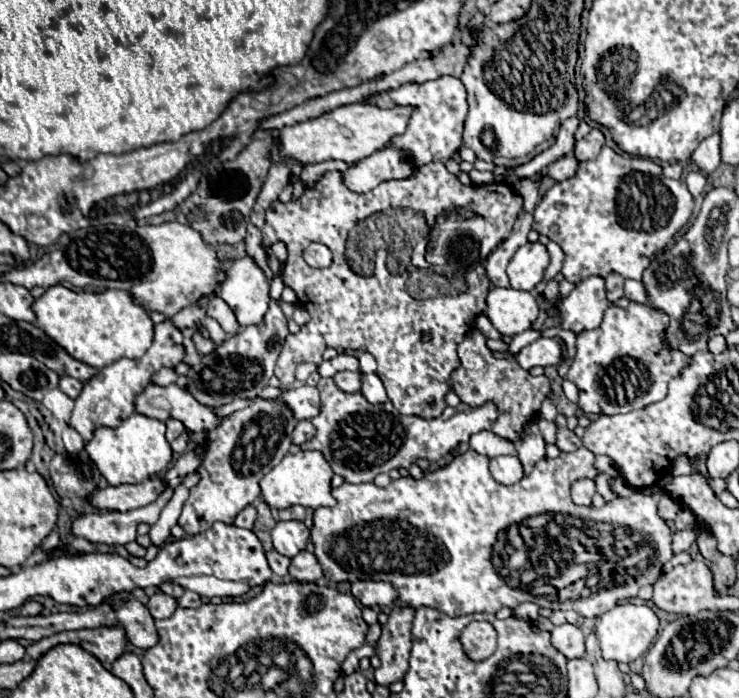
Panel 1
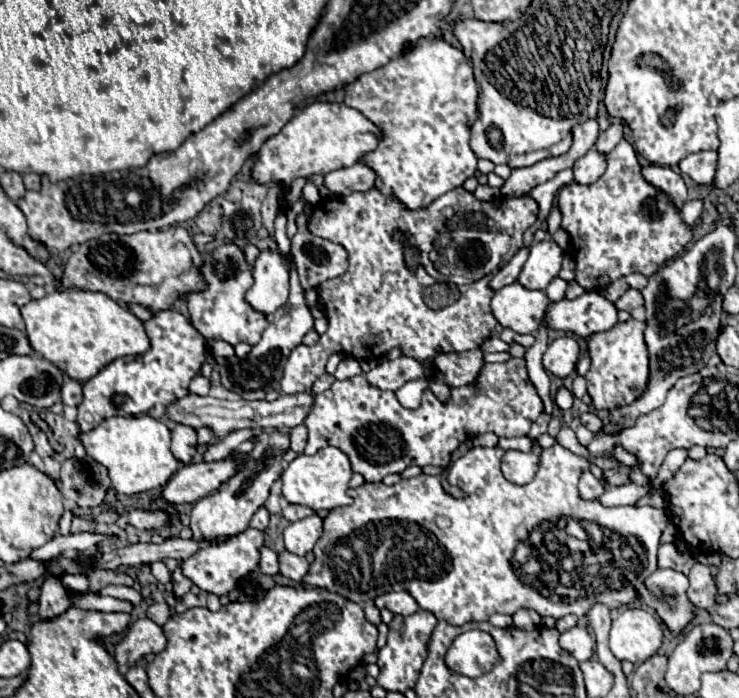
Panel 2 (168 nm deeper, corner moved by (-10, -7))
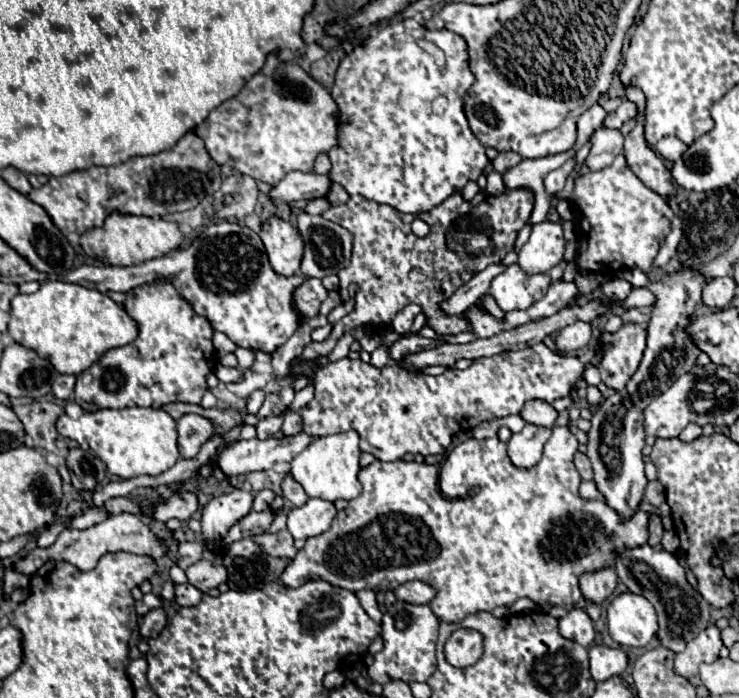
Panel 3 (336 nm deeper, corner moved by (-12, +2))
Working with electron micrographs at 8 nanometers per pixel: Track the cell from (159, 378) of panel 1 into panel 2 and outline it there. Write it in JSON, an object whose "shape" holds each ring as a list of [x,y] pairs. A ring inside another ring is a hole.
{"shape":[[[196,376],[196,378],[190,382],[190,392],[192,392],[192,394],[206,396],[208,390],[210,390],[210,380],[204,378],[204,376]]]}

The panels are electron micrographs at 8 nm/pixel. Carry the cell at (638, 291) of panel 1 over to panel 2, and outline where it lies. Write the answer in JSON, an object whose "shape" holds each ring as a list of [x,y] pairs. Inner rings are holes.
{"shape":[[[626,290],[616,302],[614,302],[614,306],[618,308],[618,310],[626,310],[626,312],[632,312],[634,308],[638,308],[638,306],[642,306],[644,304],[644,300],[642,300],[642,294],[638,292],[638,290]]]}

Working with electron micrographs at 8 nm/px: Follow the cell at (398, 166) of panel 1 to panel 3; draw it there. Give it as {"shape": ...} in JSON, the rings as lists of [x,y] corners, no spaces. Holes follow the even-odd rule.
{"shape":[[[294,171],[294,173],[288,173],[276,187],[272,187],[268,195],[278,205],[278,203],[312,199],[312,197],[326,197],[330,191],[330,185],[332,185],[332,179],[328,173],[316,175],[316,173]]]}

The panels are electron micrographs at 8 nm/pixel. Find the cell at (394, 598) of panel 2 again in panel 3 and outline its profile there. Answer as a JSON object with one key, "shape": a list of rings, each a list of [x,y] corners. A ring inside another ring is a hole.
{"shape":[[[408,581],[400,587],[394,589],[394,595],[400,599],[400,601],[406,601],[406,603],[414,603],[414,605],[424,605],[424,603],[430,603],[430,599],[436,595],[434,587],[422,583],[422,581]]]}

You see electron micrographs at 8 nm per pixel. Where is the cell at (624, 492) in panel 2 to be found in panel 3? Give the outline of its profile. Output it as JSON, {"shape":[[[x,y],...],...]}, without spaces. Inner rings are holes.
{"shape":[[[584,481],[584,483],[580,485],[580,495],[582,495],[584,499],[600,499],[600,497],[602,497],[594,481]]]}

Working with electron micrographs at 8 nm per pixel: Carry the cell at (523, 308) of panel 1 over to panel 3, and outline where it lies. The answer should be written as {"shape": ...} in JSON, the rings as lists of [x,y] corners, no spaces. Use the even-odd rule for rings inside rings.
{"shape":[[[518,263],[508,265],[504,273],[500,273],[490,287],[490,295],[496,299],[502,311],[528,309],[534,301],[542,299],[550,287],[550,275],[528,275],[522,271]]]}

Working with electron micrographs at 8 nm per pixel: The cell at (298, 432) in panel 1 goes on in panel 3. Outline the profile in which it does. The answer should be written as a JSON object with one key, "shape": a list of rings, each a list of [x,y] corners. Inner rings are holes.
{"shape":[[[286,413],[282,431],[284,431],[284,435],[298,435],[298,433],[302,431],[302,419],[300,419],[300,413]]]}

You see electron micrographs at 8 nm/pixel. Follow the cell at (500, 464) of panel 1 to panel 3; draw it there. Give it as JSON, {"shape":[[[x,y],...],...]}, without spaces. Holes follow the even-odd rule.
{"shape":[[[526,425],[520,433],[512,435],[508,441],[508,457],[518,469],[534,467],[542,457],[542,447],[550,439],[550,427]]]}

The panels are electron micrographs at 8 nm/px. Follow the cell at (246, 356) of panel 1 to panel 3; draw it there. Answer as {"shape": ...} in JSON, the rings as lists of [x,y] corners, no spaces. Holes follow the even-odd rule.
{"shape":[[[304,279],[300,287],[294,289],[292,305],[300,317],[300,321],[310,321],[318,315],[320,303],[328,297],[328,291],[320,283],[320,279]]]}

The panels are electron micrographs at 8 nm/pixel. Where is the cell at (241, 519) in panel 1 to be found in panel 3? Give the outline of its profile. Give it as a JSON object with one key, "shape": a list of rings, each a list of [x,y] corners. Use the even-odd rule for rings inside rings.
{"shape":[[[260,491],[260,493],[256,493],[256,497],[254,497],[254,511],[268,511],[270,509],[270,503],[274,501],[274,493],[272,491]]]}

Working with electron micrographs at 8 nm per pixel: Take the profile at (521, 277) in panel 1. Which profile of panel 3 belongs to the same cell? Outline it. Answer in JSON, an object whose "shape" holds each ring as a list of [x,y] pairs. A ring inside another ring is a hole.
{"shape":[[[542,221],[532,227],[532,235],[518,253],[518,265],[526,273],[548,273],[562,261],[564,233],[560,223]]]}

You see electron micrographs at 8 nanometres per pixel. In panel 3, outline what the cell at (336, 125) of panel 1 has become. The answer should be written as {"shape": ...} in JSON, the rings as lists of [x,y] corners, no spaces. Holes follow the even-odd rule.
{"shape":[[[272,53],[242,91],[212,109],[194,133],[204,139],[216,163],[232,165],[236,171],[274,187],[292,171],[310,171],[320,153],[338,145],[340,127],[340,109],[330,91],[302,71],[294,59],[280,61]]]}

